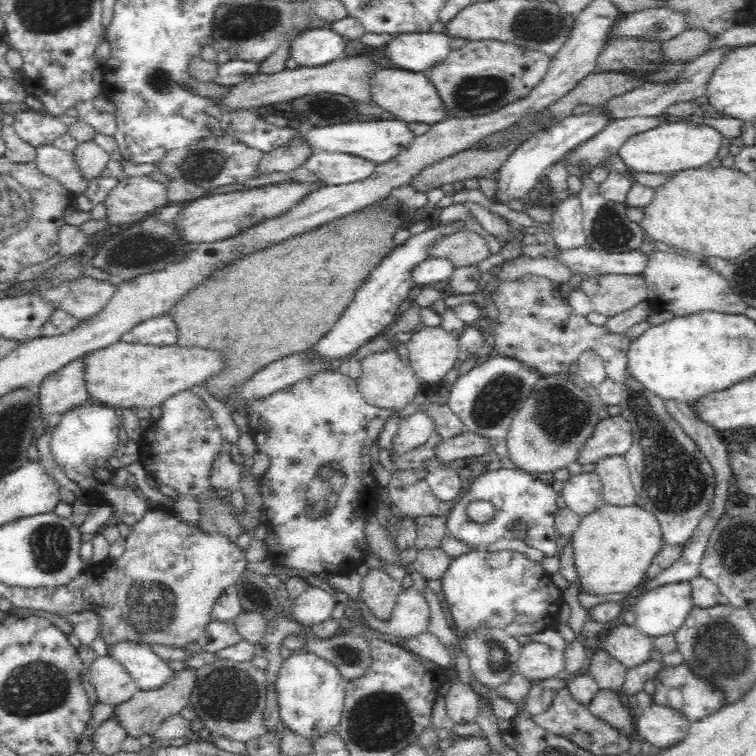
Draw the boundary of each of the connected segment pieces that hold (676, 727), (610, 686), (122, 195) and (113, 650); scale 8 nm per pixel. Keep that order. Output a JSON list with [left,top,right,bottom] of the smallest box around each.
[[636,702,690,749],[589,650,627,691],[104,176,168,224],[108,643,175,691]]

